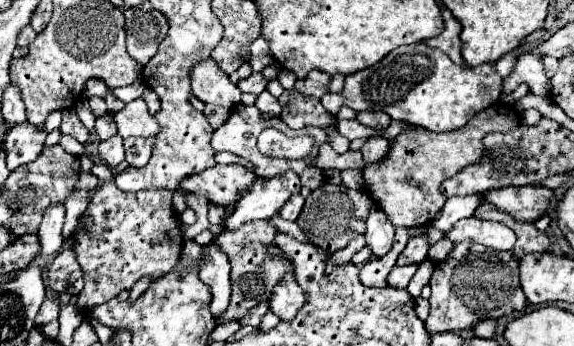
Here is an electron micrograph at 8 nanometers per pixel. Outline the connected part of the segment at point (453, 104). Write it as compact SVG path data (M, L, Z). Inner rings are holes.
M414 43L394 49L374 67L348 75L342 97L344 105L354 111L380 109L392 119L438 133L460 129L478 111L498 103L502 81L504 79L494 71L494 65L462 67L452 63L452 59L440 49L432 49L426 43Z

